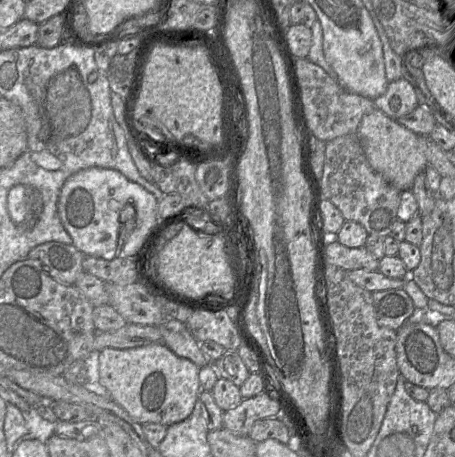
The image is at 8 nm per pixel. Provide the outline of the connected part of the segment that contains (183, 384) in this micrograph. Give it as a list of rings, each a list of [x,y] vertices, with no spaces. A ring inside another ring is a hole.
[[[165,344],[129,349],[105,348],[99,353],[100,385],[140,424],[170,426],[189,417],[201,392],[199,370],[194,362],[177,356]]]

